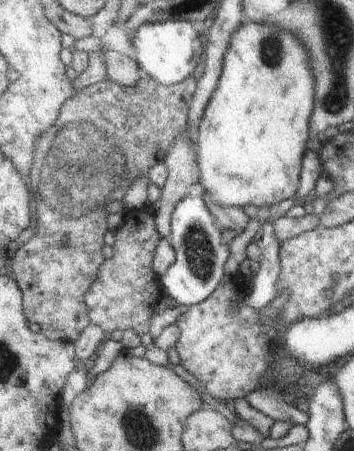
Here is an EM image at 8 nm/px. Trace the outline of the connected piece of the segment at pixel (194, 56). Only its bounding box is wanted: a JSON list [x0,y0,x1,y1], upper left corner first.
[134,17,203,86]

